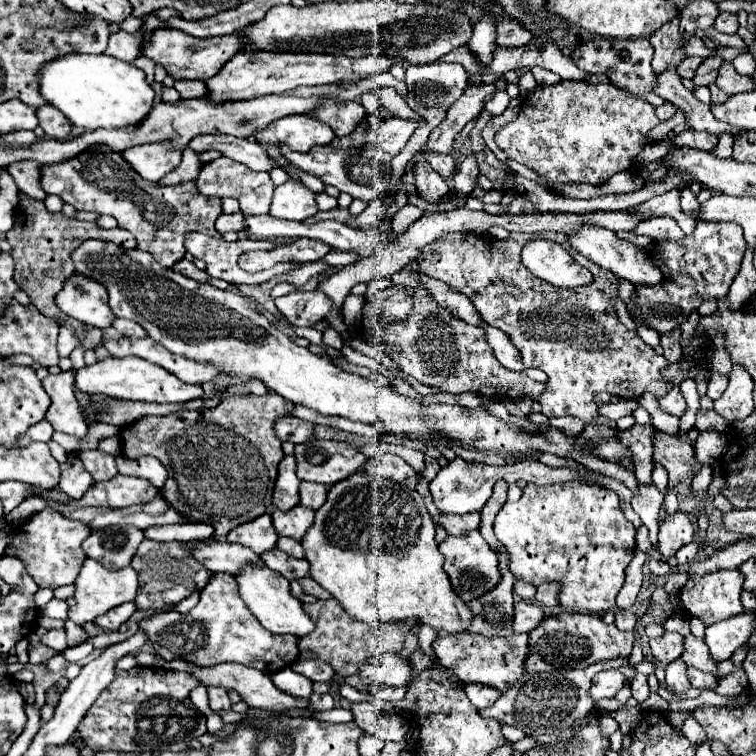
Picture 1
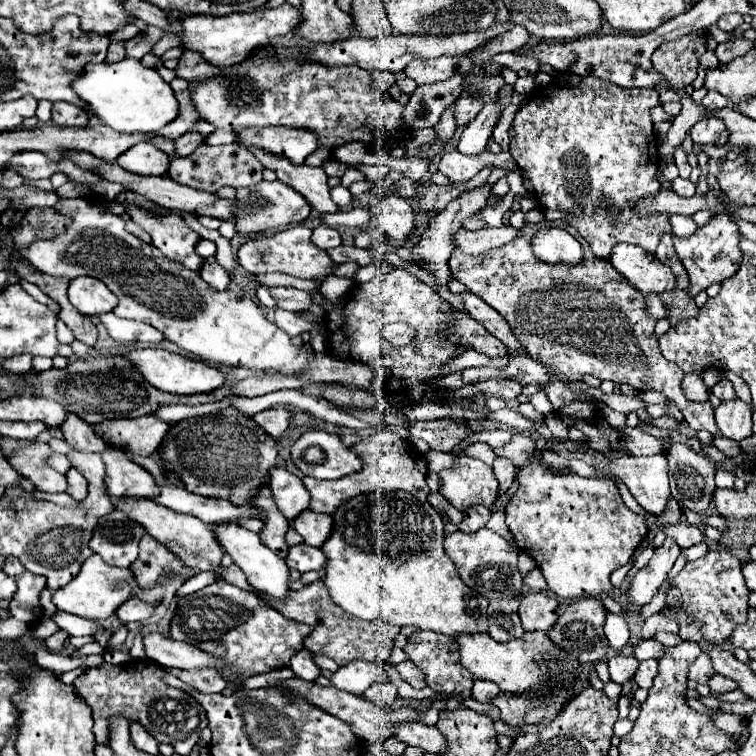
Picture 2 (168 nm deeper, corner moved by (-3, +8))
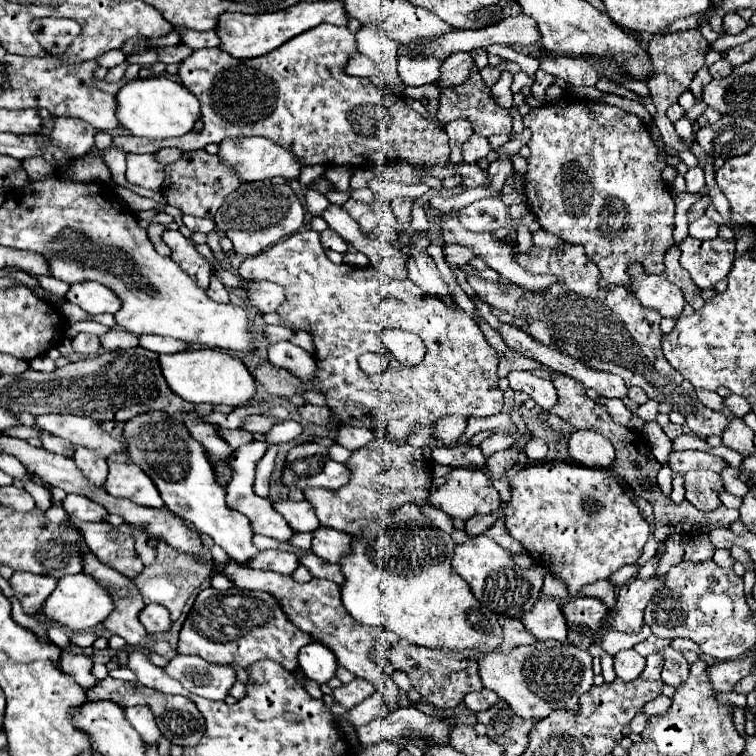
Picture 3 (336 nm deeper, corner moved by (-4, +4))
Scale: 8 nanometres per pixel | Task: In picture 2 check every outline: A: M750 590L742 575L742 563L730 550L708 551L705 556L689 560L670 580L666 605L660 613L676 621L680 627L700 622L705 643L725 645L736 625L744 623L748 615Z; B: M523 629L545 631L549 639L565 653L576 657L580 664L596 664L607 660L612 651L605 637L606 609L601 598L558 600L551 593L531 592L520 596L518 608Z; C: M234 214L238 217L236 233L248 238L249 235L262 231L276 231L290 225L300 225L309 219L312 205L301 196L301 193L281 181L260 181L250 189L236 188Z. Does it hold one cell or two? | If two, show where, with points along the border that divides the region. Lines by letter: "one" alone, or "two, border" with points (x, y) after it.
A: one
B: two, border (561, 601), (556, 606), (556, 620), (545, 631)
C: one

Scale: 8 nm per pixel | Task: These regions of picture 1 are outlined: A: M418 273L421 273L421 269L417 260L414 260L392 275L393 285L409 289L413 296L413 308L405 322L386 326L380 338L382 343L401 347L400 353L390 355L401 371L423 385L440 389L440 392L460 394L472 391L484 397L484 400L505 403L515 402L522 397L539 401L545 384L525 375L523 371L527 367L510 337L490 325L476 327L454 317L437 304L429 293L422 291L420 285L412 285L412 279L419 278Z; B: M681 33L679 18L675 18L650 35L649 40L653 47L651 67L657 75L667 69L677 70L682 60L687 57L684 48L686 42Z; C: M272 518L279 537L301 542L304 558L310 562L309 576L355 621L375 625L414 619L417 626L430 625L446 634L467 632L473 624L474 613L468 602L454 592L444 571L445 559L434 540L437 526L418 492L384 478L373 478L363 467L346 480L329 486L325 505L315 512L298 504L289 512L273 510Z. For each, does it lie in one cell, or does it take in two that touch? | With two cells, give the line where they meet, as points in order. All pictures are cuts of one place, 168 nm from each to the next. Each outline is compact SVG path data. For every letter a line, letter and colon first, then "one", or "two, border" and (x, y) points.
A: two, border (482, 327), (485, 340), (493, 351), (495, 358), (506, 369), (522, 372)
B: one
C: two, border (315, 512), (313, 525), (304, 534), (301, 541)

